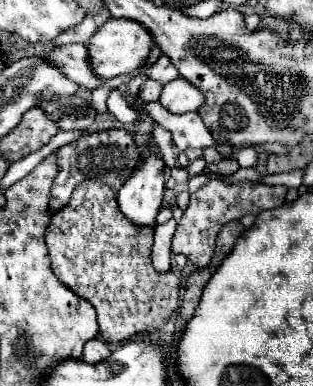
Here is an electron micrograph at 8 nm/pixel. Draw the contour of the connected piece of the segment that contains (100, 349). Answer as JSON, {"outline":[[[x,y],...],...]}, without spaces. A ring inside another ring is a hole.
{"outline":[[[89,340],[87,344],[85,344],[85,352],[83,352],[83,360],[87,362],[87,364],[99,364],[99,362],[103,362],[107,356],[111,354],[111,350],[109,350],[109,346],[103,342],[103,340]]]}

